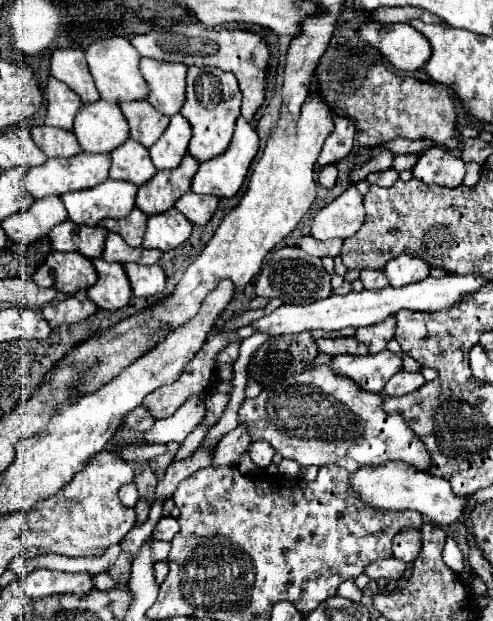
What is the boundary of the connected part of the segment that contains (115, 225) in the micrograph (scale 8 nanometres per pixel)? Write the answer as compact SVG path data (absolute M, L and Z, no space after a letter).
M134 208L130 212L130 216L122 218L122 220L114 220L114 218L108 218L104 222L100 222L102 228L110 230L110 232L116 232L120 234L128 246L132 248L140 248L142 246L142 238L144 238L144 232L146 232L146 222L148 222L148 214L144 214L142 210Z

